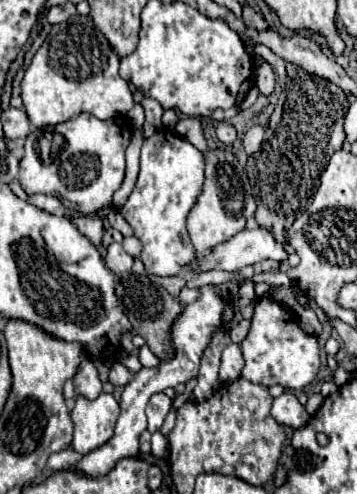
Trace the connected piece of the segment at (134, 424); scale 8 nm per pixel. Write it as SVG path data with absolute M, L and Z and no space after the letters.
M214 285L200 287L200 297L194 303L184 305L182 313L174 319L174 325L170 327L170 341L174 345L174 357L160 361L158 367L150 367L150 369L142 367L138 373L134 373L134 377L124 385L124 391L120 397L120 419L116 421L116 433L112 435L112 439L108 443L90 451L88 455L84 455L78 465L72 465L72 469L80 469L82 473L86 473L90 477L98 477L98 475L106 475L116 465L118 459L138 455L138 437L146 429L144 409L146 409L148 399L154 393L164 391L166 387L176 387L178 383L188 383L194 375L198 375L200 357L202 357L204 349L208 347L216 329L222 329L222 313L226 307L228 307L228 301L220 293L214 291Z

